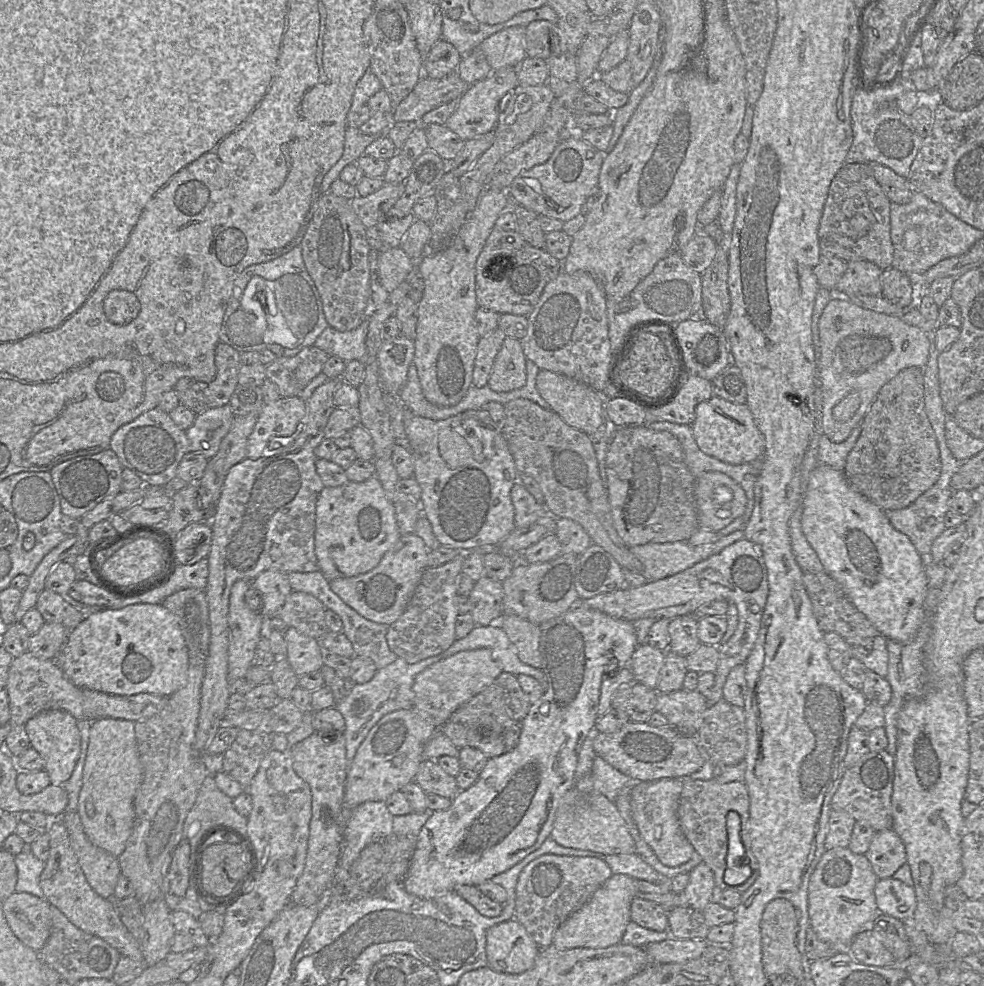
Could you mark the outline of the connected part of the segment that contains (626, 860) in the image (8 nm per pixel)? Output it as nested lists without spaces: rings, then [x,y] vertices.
[[[568,848],[568,856],[595,857],[601,859],[610,867],[612,874],[628,875],[635,880],[644,880],[656,884],[661,878],[661,875],[643,861],[637,853],[605,855],[589,850]]]

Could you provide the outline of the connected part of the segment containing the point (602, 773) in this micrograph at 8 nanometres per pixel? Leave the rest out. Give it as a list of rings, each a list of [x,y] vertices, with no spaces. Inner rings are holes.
[[[597,755],[593,760],[591,775],[594,791],[601,793],[613,803],[623,787],[634,783],[629,776],[621,773]]]

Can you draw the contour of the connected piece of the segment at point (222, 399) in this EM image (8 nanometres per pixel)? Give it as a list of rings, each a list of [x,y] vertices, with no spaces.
[[[218,342],[215,349],[216,377],[211,382],[184,377],[173,390],[181,405],[196,415],[212,408],[227,405],[236,386],[240,366],[240,353],[231,346]]]

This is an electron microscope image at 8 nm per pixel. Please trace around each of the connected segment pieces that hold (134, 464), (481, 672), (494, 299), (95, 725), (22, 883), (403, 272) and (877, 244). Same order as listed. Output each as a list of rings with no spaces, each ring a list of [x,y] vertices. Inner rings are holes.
[[[156,407],[117,429],[111,437],[109,448],[117,455],[122,466],[133,471],[144,484],[165,486],[177,477],[178,465],[183,456],[189,452],[189,439],[186,432],[174,423],[168,413]]]
[[[486,648],[461,651],[419,673],[413,684],[413,709],[441,728],[464,703],[483,691],[502,673],[492,652]]]
[[[492,230],[477,259],[475,267],[476,297],[479,307],[498,314],[529,316],[545,286],[563,271],[563,264],[546,250],[537,249],[527,243],[517,231]],[[497,259],[508,260],[505,272],[493,276],[489,267],[495,266]],[[507,278],[507,281],[506,281]]]
[[[114,718],[92,721],[76,811],[89,840],[115,857],[123,853],[132,833],[134,798],[142,780],[135,722]]]
[[[28,848],[15,855],[14,859],[17,867],[15,892],[44,898],[40,887],[40,875],[45,868],[45,862],[36,858]]]
[[[385,247],[378,257],[378,274],[381,285],[388,293],[394,291],[415,272],[413,261],[400,247]]]
[[[846,161],[830,184],[820,219],[818,237],[821,255],[838,257],[846,262],[867,260],[881,270],[892,267],[894,249],[891,241],[890,204],[868,163]]]

